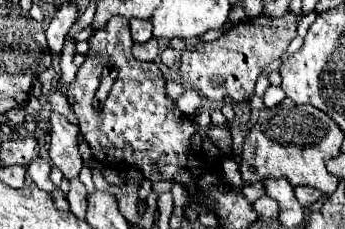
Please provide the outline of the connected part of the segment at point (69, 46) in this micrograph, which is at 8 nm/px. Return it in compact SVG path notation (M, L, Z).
M69 39L69 41L65 43L63 53L61 53L61 81L63 81L61 91L63 91L63 95L67 95L67 89L69 89L69 85L73 83L75 73L77 73L77 67L75 67L75 63L73 63L73 57L71 57L73 51L75 51L75 39Z

